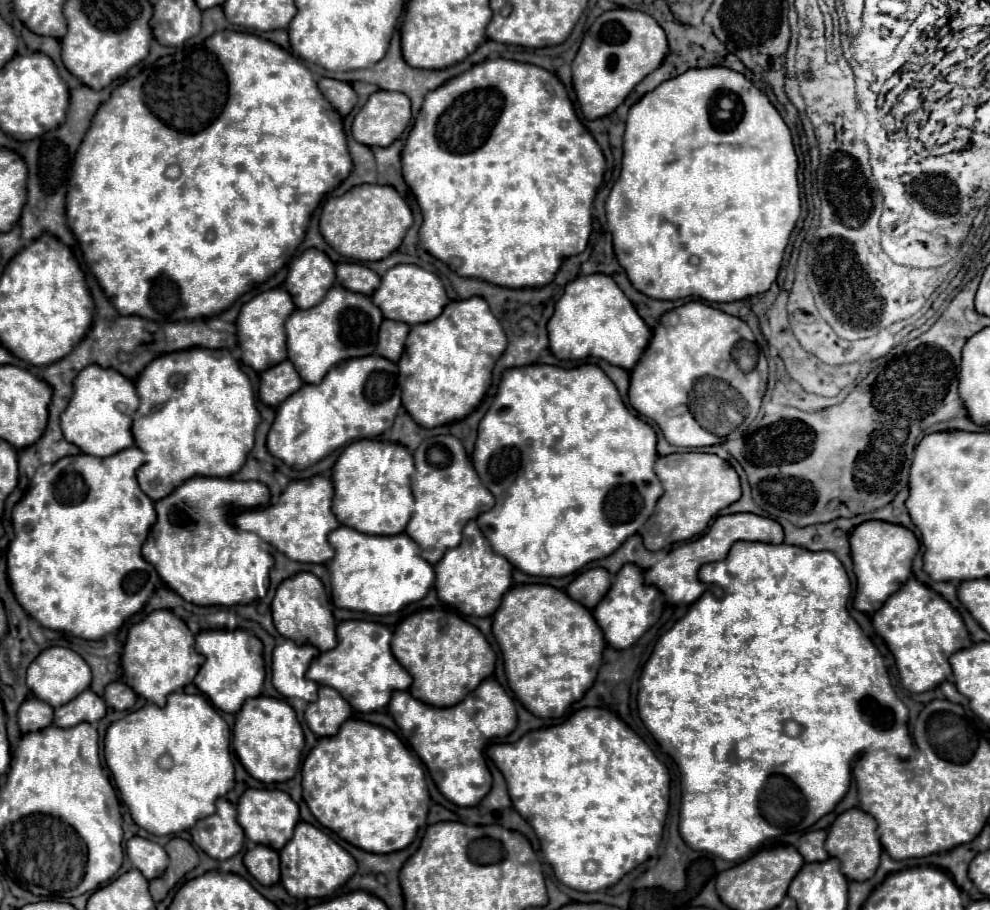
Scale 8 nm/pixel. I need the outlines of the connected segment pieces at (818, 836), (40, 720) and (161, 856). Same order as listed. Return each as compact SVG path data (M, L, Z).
M819 829L819 831L809 831L809 833L805 833L799 839L799 847L797 849L799 849L799 853L803 855L803 859L807 863L811 863L811 861L825 861L829 857L825 847L823 847L825 837L827 837L827 831Z
M29 697L25 699L25 703L19 707L19 729L21 733L31 733L31 731L39 731L51 725L53 721L53 707L37 697Z
M131 837L127 841L127 857L133 867L145 875L145 879L161 877L169 865L165 849L143 837Z

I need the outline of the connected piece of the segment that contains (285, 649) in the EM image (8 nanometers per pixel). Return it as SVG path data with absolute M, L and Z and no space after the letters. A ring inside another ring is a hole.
M285 641L275 647L271 663L271 679L275 689L283 697L297 697L303 701L315 701L319 685L305 677L311 661L319 655L319 649L313 645L297 645Z

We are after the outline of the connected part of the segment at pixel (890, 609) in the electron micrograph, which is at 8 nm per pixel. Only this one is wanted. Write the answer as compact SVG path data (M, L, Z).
M915 577L907 579L907 583L903 583L901 589L883 603L883 607L873 615L873 627L895 655L901 683L911 693L929 691L945 681L951 675L951 653L969 643L969 631L961 615L949 601Z

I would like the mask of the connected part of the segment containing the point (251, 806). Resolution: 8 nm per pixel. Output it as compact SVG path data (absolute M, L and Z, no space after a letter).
M247 789L237 803L237 821L243 827L247 839L279 851L291 839L295 825L299 823L299 807L289 797L289 793L281 789Z

